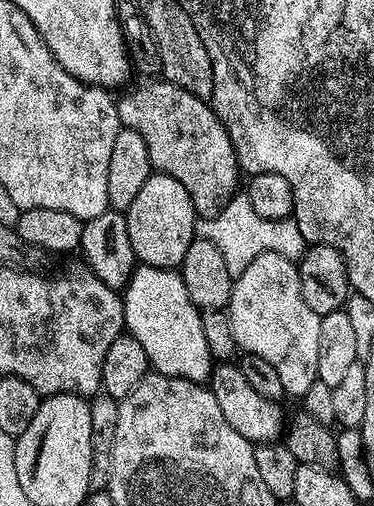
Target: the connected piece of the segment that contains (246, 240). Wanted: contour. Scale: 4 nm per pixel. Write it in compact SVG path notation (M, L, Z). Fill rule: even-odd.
M236 194L234 199L230 199L224 207L215 215L199 217L195 220L195 234L200 239L206 239L211 235L209 241L215 239L213 245L217 249L223 247L221 257L227 255L225 265L229 268L229 273L239 271L245 273L261 253L277 253L284 255L287 259L296 261L302 259L304 251L309 244L304 239L299 238L299 227L295 224L294 218L289 219L266 219L260 217L253 210L253 205L249 205L246 194Z

